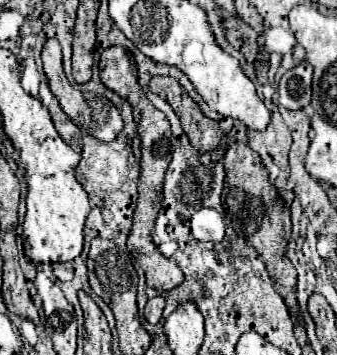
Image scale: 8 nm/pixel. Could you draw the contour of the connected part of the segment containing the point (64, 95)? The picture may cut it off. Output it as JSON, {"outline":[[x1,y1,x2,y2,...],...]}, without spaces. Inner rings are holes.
{"outline":[[47,39,45,45,43,45,43,51,41,51,41,61,43,61,43,71,45,71,45,77,47,77,47,83,49,83,49,89,51,93,55,95,55,99,59,101,61,109,65,111,65,115,87,135,91,137,97,137,99,141,113,141,117,137,117,131,121,131,121,115,117,111,117,107,105,99,105,97,95,97,91,95,91,105,89,105,89,99,87,95,83,95,77,87,73,87,65,73,63,73,63,63,61,63,61,45,57,39]]}

